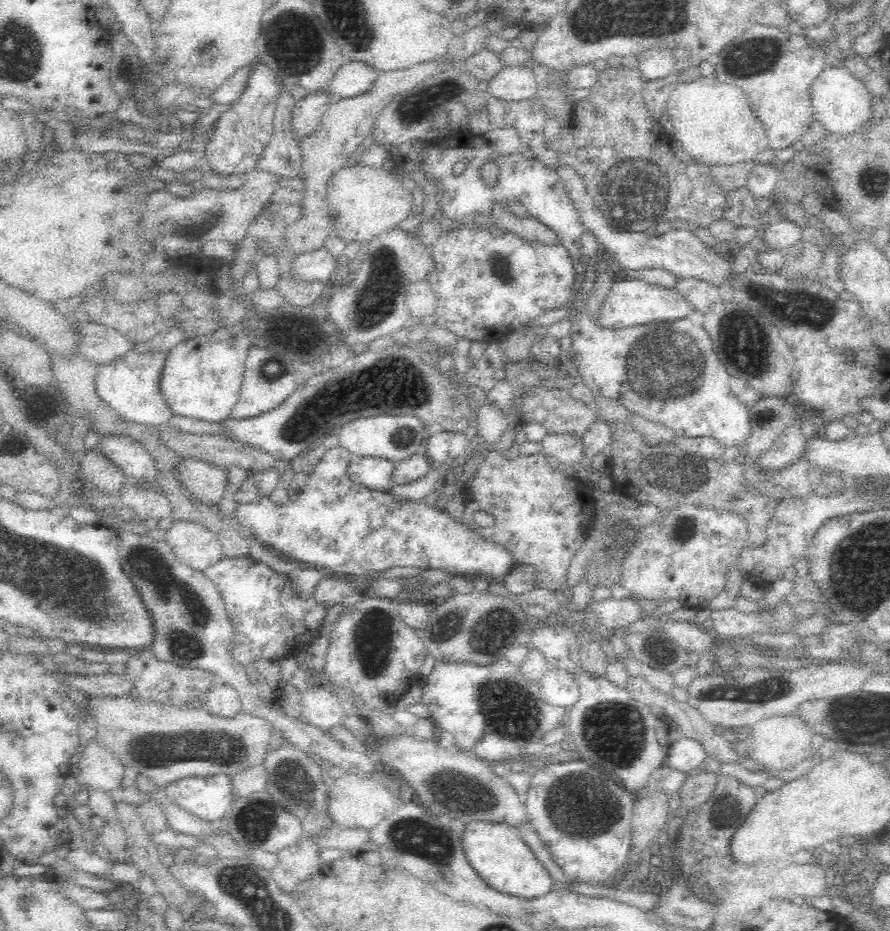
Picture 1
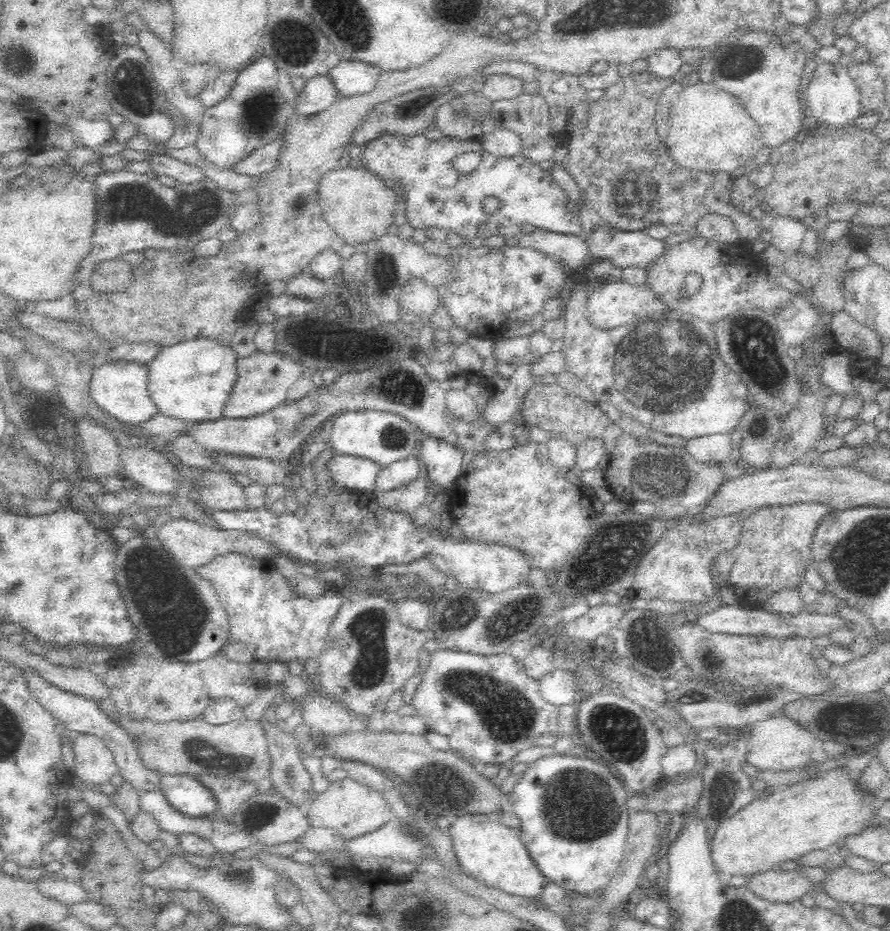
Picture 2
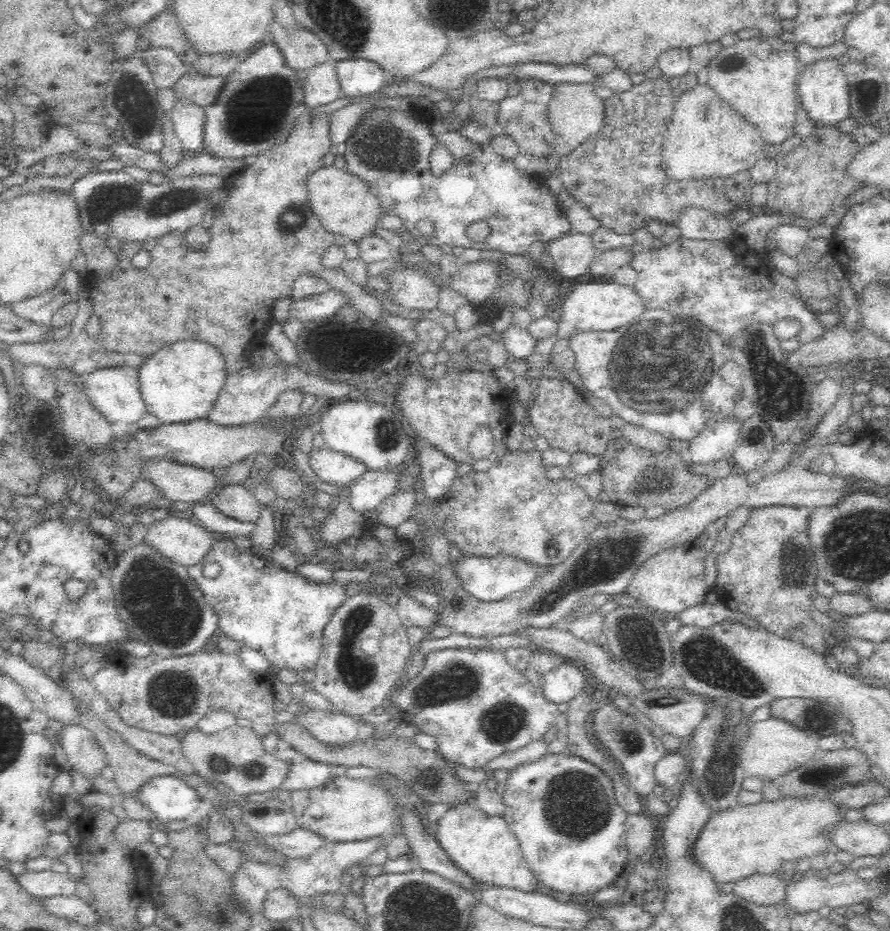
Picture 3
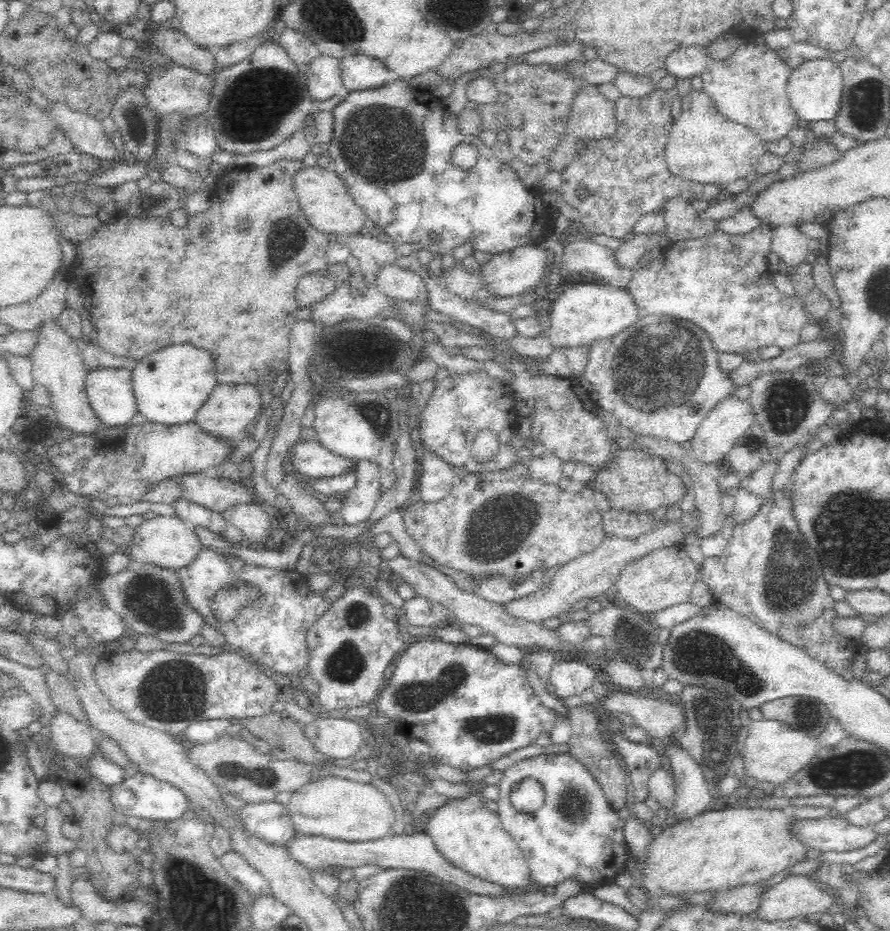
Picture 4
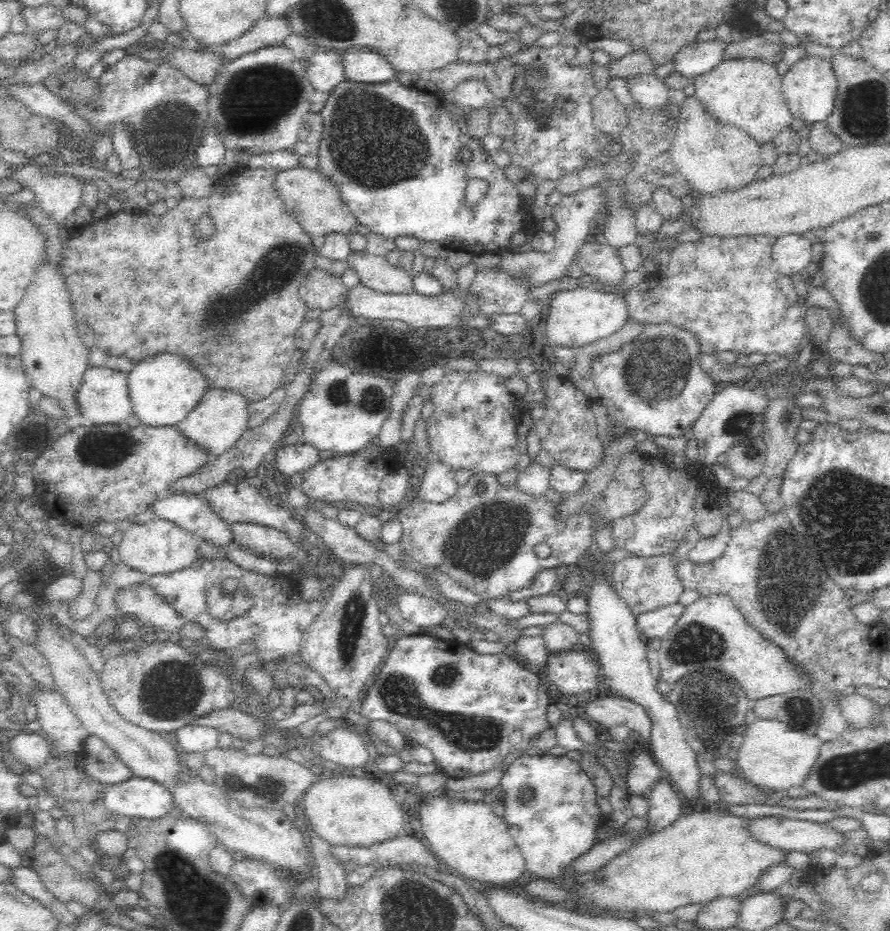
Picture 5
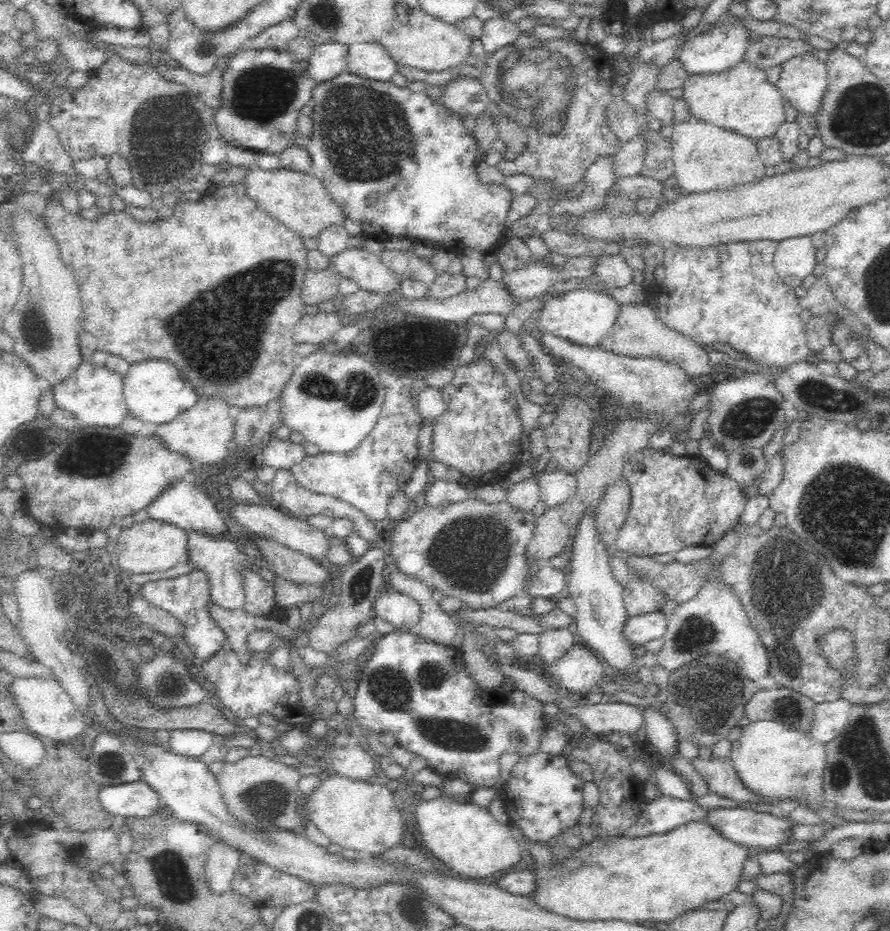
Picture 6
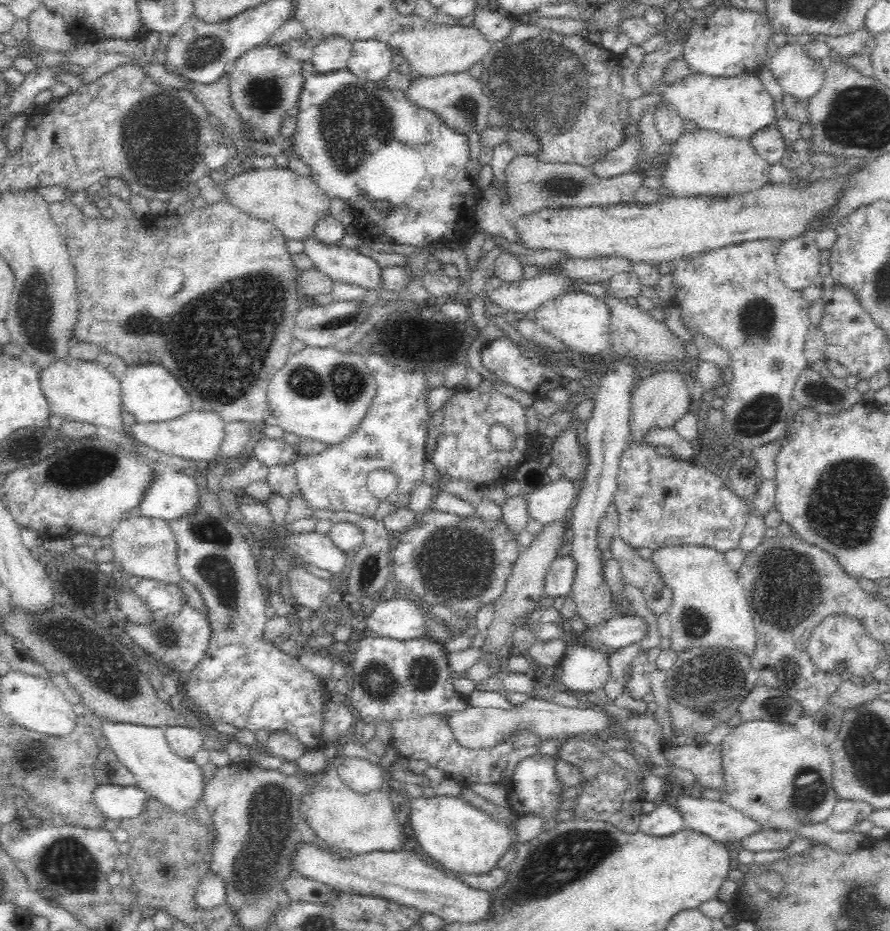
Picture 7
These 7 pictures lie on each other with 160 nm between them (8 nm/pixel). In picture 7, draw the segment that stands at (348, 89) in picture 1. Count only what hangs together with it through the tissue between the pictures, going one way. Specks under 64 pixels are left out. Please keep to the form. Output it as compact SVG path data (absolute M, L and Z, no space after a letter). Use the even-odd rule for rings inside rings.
M378 39L351 43L347 69L356 76L377 82L392 70L392 51Z

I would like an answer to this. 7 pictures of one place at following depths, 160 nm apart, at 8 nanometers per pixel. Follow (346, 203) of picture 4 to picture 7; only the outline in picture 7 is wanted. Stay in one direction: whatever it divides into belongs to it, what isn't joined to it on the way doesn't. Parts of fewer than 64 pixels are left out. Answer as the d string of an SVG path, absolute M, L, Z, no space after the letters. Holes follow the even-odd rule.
M272 167L267 170L245 170L238 176L225 180L227 194L234 203L256 218L274 223L285 237L295 241L312 239L317 224L330 214L331 198L306 175L298 175L287 168Z

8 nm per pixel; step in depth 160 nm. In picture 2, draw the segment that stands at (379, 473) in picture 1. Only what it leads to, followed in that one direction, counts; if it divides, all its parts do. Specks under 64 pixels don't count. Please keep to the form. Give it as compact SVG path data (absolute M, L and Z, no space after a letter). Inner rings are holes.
M338 455L333 458L330 470L333 479L346 488L374 493L378 473L384 468L368 458Z

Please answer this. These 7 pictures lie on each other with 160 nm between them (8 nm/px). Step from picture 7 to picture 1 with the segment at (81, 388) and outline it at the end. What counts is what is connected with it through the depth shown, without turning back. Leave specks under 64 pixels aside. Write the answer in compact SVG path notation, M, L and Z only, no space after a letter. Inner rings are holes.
M146 350L146 352L128 351L126 356L114 360L108 366L100 366L95 374L98 397L104 400L114 412L130 422L143 425L154 425L157 428L171 425L172 408L166 402L166 396L161 391L160 378L170 350Z

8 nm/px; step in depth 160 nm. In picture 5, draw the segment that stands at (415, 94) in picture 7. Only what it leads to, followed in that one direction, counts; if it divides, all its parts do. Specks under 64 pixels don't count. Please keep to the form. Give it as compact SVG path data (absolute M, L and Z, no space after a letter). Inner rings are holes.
M478 79L462 81L450 94L450 98L459 108L470 106L474 108L491 108L497 104L497 99L492 89Z

